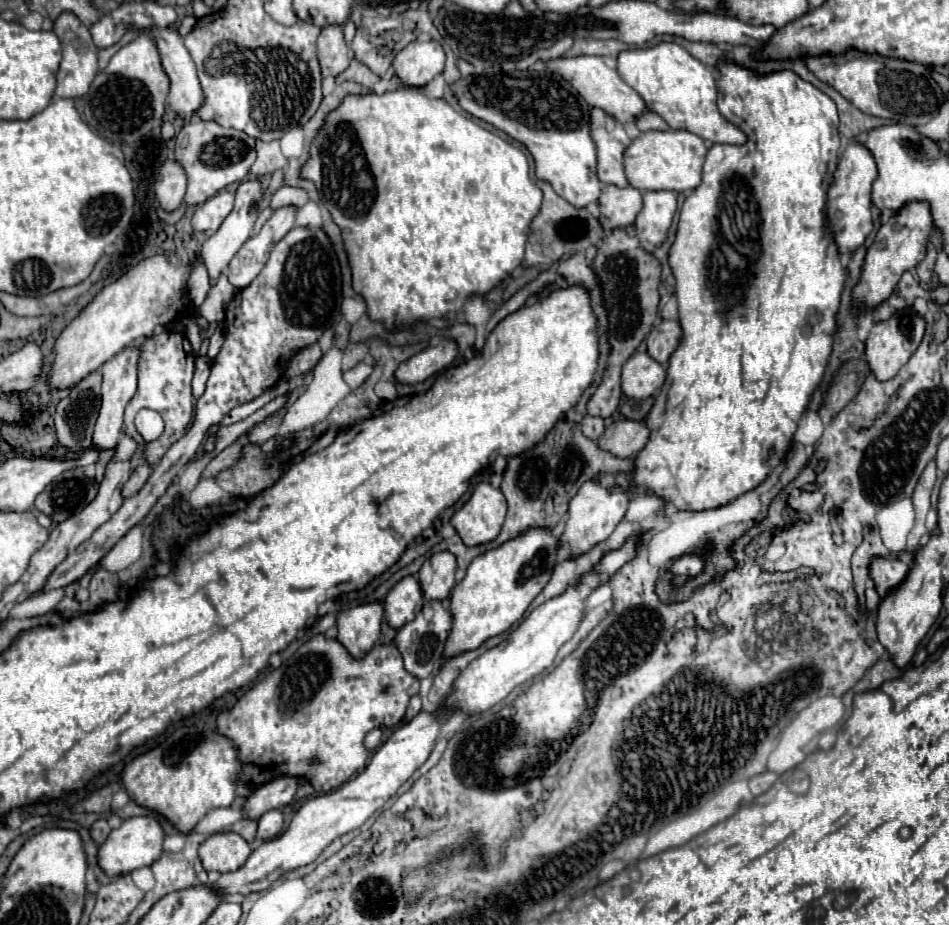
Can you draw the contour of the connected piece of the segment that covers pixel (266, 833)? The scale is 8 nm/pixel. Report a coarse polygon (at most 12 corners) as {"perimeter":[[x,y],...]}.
{"perimeter":[[278,809],[258,819],[258,841],[276,837],[284,827],[284,817]]}

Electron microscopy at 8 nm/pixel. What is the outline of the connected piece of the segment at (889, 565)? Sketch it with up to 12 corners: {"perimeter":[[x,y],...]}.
{"perimeter":[[874,557],[870,577],[884,599],[900,587],[910,567],[900,559]]}

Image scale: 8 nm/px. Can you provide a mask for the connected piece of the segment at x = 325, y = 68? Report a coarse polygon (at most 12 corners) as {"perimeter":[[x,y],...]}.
{"perimeter":[[326,25],[318,37],[322,75],[350,65],[342,25]]}

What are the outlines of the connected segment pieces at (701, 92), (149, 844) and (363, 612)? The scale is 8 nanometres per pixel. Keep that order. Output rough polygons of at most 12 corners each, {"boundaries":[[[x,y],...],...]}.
{"boundaries":[[[676,43],[624,51],[618,73],[672,129],[746,143],[714,71]],[[132,817],[100,845],[108,875],[130,873],[164,855],[156,817]],[[356,605],[338,613],[338,637],[352,657],[380,637],[384,605]]]}

